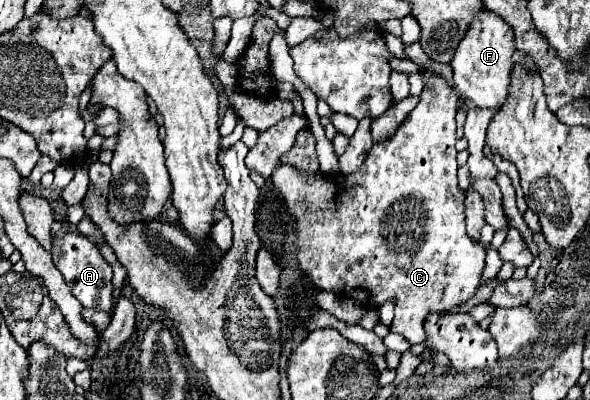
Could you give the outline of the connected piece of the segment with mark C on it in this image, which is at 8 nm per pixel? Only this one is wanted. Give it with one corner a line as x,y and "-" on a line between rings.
421,69
419,73
425,87
417,107
391,139
373,143
369,159
365,159
361,169
351,175
337,173
327,177
323,171
307,173
291,165
279,165
271,175
295,219
301,269
323,291
353,297
363,307
381,307
387,299
395,299
390,331
403,335
411,343
423,343
423,321
429,311
453,311
473,299
481,287
485,269
485,247
475,243
465,231
465,193
459,189
457,181
457,91
443,75
431,69

